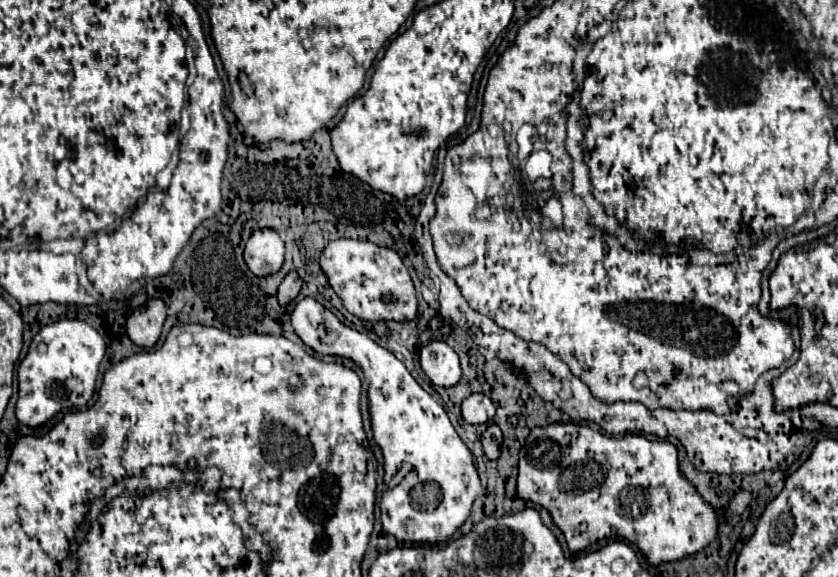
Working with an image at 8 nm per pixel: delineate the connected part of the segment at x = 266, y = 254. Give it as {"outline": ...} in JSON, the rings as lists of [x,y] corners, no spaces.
{"outline":[[[256,230],[246,242],[244,260],[256,276],[276,274],[284,262],[284,242],[274,230]]]}

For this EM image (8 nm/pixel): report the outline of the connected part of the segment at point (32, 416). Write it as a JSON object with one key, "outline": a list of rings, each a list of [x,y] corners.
{"outline":[[[58,320],[44,326],[30,342],[26,358],[18,366],[16,418],[30,426],[42,426],[60,410],[82,408],[94,396],[98,366],[106,344],[102,336],[82,320]]]}

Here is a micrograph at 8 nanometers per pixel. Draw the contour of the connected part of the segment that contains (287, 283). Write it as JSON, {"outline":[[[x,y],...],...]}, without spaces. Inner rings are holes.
{"outline":[[[288,272],[286,278],[282,280],[282,284],[278,286],[278,302],[280,302],[280,306],[290,304],[298,296],[300,288],[302,288],[302,278],[296,272]]]}

